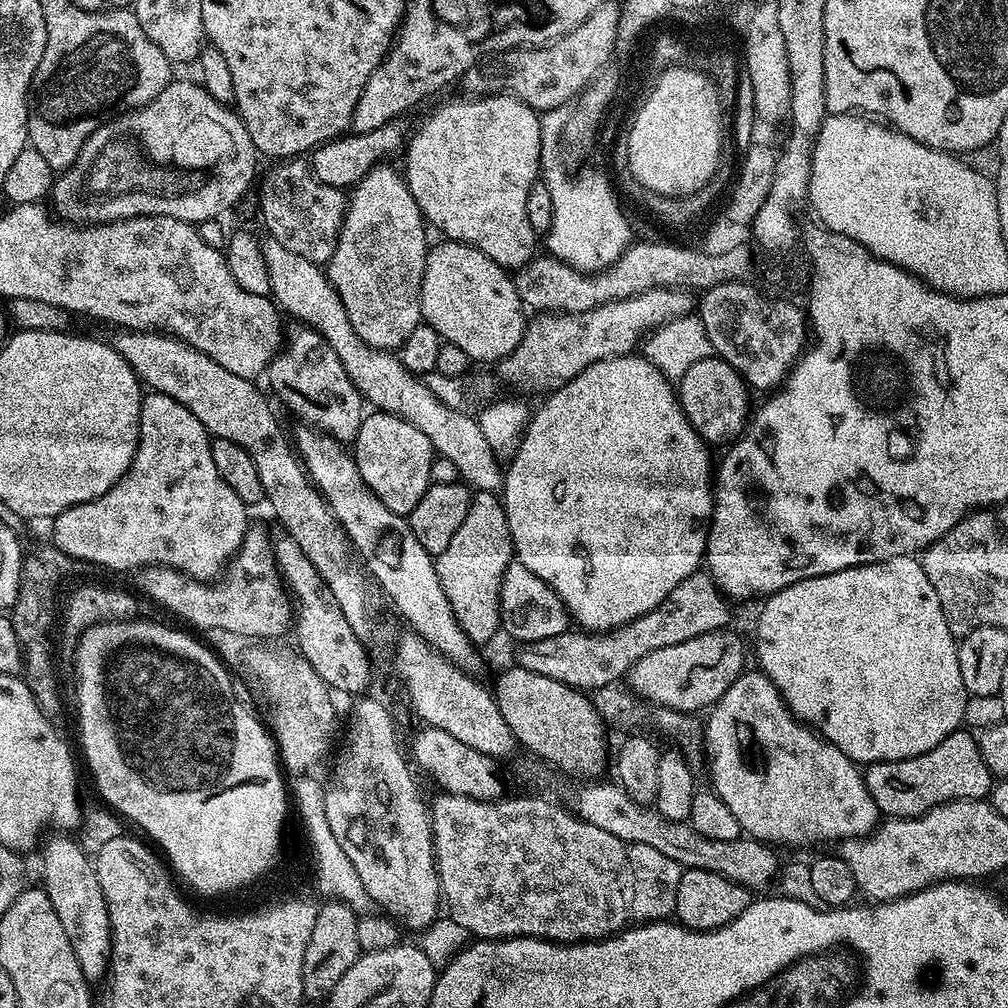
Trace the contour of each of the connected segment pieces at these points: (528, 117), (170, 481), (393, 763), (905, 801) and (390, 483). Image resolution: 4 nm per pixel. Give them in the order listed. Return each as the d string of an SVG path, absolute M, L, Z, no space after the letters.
M481 96L479 98L467 98L468 100L456 100L453 104L444 104L429 120L424 120L420 124L420 129L416 133L411 133L410 139L406 144L406 153L408 152L408 161L402 167L403 175L406 177L406 183L410 194L420 207L420 213L424 215L425 221L432 224L441 232L441 237L457 240L460 244L468 244L471 248L478 249L486 258L490 258L505 270L519 270L525 268L528 263L537 255L536 240L538 233L531 228L529 219L526 216L527 194L530 192L531 184L541 175L540 167L540 116L535 108L524 104L518 98L513 96Z
M149 391L140 402L140 437L128 473L106 494L78 506L70 506L51 521L51 543L76 560L93 566L101 564L116 572L128 572L131 568L143 570L153 566L175 568L191 576L193 580L212 582L225 571L226 565L242 546L248 532L249 509L222 482L218 466L214 466L213 437L202 422L182 406L161 392Z
M368 698L357 699L360 701L353 706L348 716L348 733L342 736L344 749L335 753L332 781L327 781L324 790L326 819L330 821L334 838L338 838L342 850L346 850L346 858L354 862L354 870L358 870L358 878L362 878L362 886L366 886L369 901L399 921L405 929L423 930L437 919L439 912L436 911L442 908L440 879L436 877L436 854L432 851L430 808L420 797L420 788L412 777L413 769L406 759L405 749L403 752L396 741L396 724L387 706L380 700L364 699Z
M968 730L951 732L934 750L905 760L880 760L863 769L866 790L888 818L921 816L952 800L983 800L991 793L994 778L982 762L977 737Z
M379 410L365 415L354 441L354 455L366 486L370 486L376 497L399 516L407 518L414 506L418 506L418 498L422 498L429 484L433 483L434 453L430 438L401 416Z

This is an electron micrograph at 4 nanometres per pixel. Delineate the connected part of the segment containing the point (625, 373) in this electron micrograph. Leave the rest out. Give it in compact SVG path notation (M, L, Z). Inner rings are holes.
M643 355L614 356L610 360L594 362L586 366L582 374L555 389L545 400L548 401L537 412L535 409L531 413L528 426L511 457L512 465L507 465L504 473L502 503L506 522L510 526L512 551L515 559L526 566L526 570L538 574L542 582L549 584L560 595L571 619L575 623L577 620L581 629L592 634L610 632L654 610L654 606L661 604L670 590L678 586L678 582L701 567L708 547L708 525L714 507L714 460L712 464L709 445L690 426L673 381L658 371Z

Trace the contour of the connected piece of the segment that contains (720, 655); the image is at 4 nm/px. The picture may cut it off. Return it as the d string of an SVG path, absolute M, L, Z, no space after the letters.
M732 631L698 634L698 638L678 642L678 646L662 646L662 650L646 654L646 658L638 658L626 677L627 687L641 701L649 700L661 709L689 714L711 709L746 668L744 644L739 634Z

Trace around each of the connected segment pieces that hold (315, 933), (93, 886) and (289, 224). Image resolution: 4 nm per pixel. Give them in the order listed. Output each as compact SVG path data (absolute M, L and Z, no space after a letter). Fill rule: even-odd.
M328 900L316 909L314 930L310 930L310 942L306 942L306 958L302 962L302 986L305 1001L323 1002L338 986L338 978L354 966L354 962L362 955L358 946L358 913L350 906L341 904L339 900Z
M52 834L43 841L39 849L42 887L54 906L54 914L62 921L62 930L66 930L70 946L74 946L74 958L78 958L85 979L103 981L109 975L112 959L110 914L106 910L106 900L102 898L102 888L98 886L93 857L72 838L68 834Z
M292 158L287 162L280 162L277 168L272 168L259 181L260 184L260 216L264 219L267 235L272 236L279 244L286 246L286 250L306 258L310 262L321 266L327 265L334 254L340 227L344 221L346 207L346 192L343 188L326 186L317 176L312 175L311 167L303 164L303 159Z

